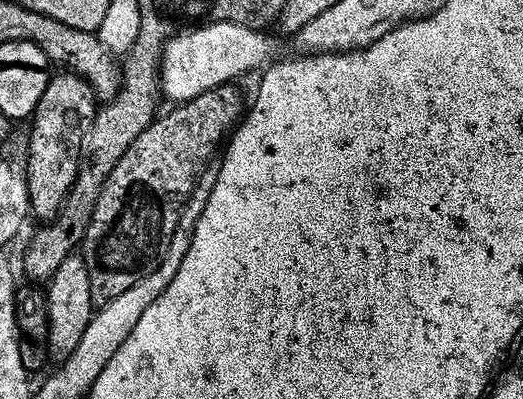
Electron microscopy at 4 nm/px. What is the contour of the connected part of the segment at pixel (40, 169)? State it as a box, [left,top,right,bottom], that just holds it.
[28,71,98,223]

